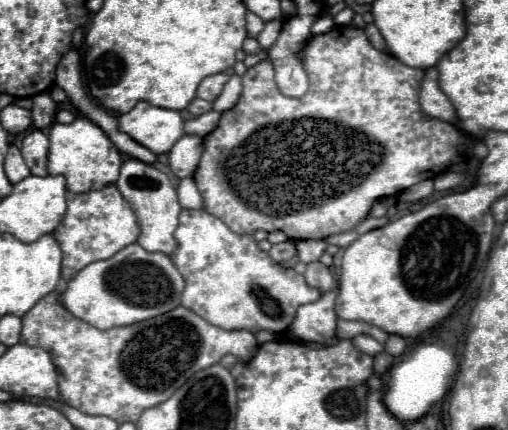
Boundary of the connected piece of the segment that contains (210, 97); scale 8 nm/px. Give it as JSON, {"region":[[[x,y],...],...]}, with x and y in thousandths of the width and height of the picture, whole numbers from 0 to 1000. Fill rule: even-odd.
{"region":[[[441,167],[417,172],[417,177],[402,181],[394,191],[394,200],[390,200],[390,228],[421,237],[429,228],[429,219],[437,214],[437,200],[445,195],[445,186],[449,186],[449,172],[441,172]]]}

